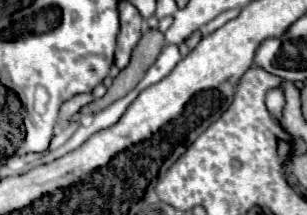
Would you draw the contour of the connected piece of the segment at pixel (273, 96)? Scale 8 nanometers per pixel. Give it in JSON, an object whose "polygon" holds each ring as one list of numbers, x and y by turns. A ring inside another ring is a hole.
{"polygon":[[272,89,272,91,268,91,268,95,266,95,266,107,268,107,272,119,278,119,278,121,282,119,282,109,284,109,284,105,286,105,286,99,284,99,282,89]]}

